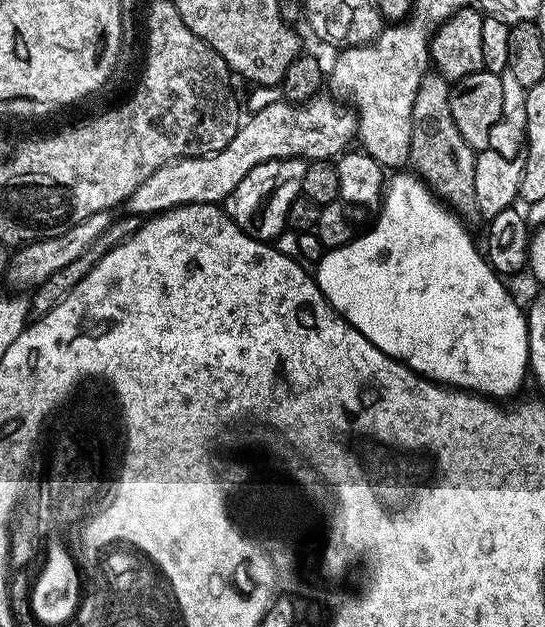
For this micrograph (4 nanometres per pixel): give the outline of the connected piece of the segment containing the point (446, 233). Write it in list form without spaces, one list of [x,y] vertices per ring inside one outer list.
[[[395,173],[395,175],[386,180],[385,190],[383,192],[383,197],[381,200],[381,206],[378,208],[377,214],[379,214],[379,220],[376,221],[375,224],[372,225],[371,228],[368,229],[364,235],[356,234],[354,238],[352,238],[351,242],[346,243],[345,245],[341,245],[340,247],[333,247],[327,250],[324,250],[323,258],[319,260],[317,266],[313,271],[313,278],[316,283],[318,283],[319,288],[321,289],[321,293],[326,297],[327,303],[332,307],[333,310],[338,313],[338,315],[342,315],[344,319],[347,320],[351,326],[356,327],[360,333],[365,336],[366,339],[370,341],[373,345],[377,345],[377,349],[381,349],[381,353],[385,353],[391,359],[396,359],[399,363],[404,363],[407,368],[411,371],[416,371],[417,374],[423,376],[425,379],[430,379],[440,385],[446,385],[452,389],[462,389],[465,391],[470,391],[474,394],[484,396],[492,401],[507,401],[510,395],[518,396],[520,394],[519,386],[523,383],[523,378],[528,378],[529,375],[529,341],[527,340],[527,317],[524,311],[524,308],[521,306],[518,307],[515,304],[515,299],[513,296],[507,292],[507,287],[502,278],[496,275],[494,269],[490,265],[488,265],[487,260],[485,258],[484,252],[482,250],[479,251],[475,248],[475,243],[471,240],[471,235],[469,232],[463,228],[464,220],[460,218],[460,216],[456,215],[454,211],[451,210],[450,207],[447,206],[446,203],[443,202],[442,199],[439,198],[438,195],[435,194],[434,191],[431,190],[430,187],[427,186],[426,183],[423,182],[422,178],[418,174],[410,173],[411,175],[399,175],[403,173]]]

